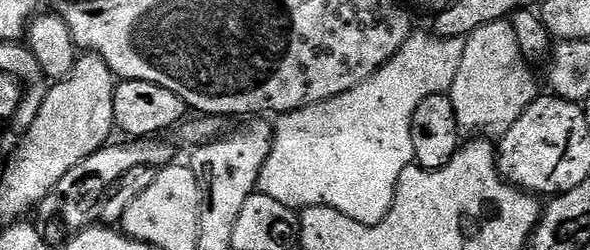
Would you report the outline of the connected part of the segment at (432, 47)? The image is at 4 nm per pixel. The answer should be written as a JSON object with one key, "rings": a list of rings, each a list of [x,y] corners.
{"rings":[[[426,31],[426,33],[414,32],[405,40],[401,50],[390,61],[375,70],[369,78],[356,85],[351,91],[326,101],[320,101],[317,105],[309,105],[306,109],[296,109],[293,113],[280,114],[276,118],[277,125],[275,124],[273,134],[273,146],[267,155],[267,161],[263,163],[261,168],[261,174],[257,180],[257,189],[263,195],[271,195],[271,199],[279,199],[279,203],[289,206],[294,211],[307,209],[311,205],[326,205],[351,219],[355,219],[355,223],[378,225],[391,211],[395,191],[399,183],[399,175],[403,175],[403,171],[407,166],[414,164],[413,144],[411,143],[411,119],[415,115],[415,107],[419,107],[419,103],[423,103],[423,99],[427,99],[436,93],[448,94],[452,83],[455,81],[455,75],[459,75],[459,63],[463,59],[464,46],[464,37],[438,37],[429,31]]]}

